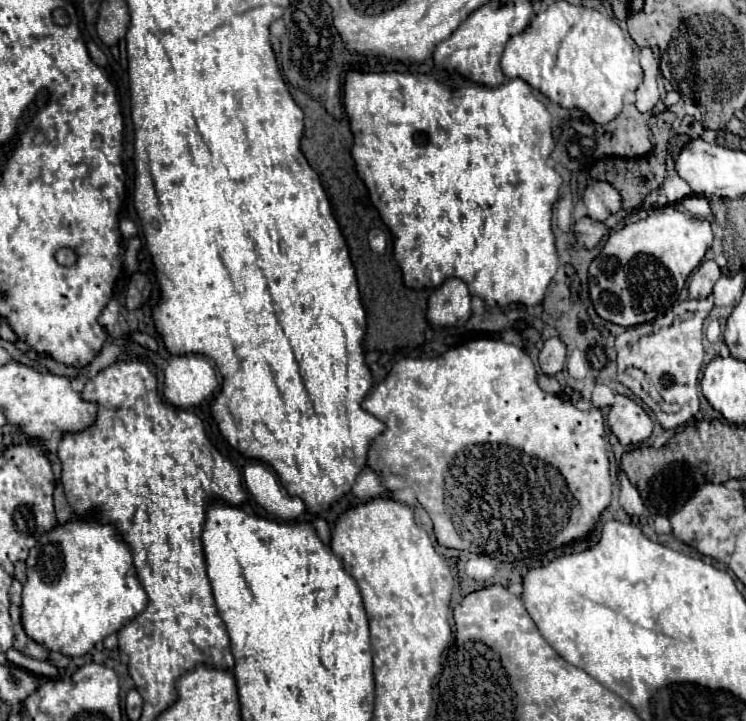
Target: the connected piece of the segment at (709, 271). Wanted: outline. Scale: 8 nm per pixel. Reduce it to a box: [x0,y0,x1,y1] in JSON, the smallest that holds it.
[689,260,721,298]

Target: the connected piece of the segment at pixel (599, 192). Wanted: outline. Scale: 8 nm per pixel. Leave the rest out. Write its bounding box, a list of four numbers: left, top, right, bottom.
[583,182,621,222]

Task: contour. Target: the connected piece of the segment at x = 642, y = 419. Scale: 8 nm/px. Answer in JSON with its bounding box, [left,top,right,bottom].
[607,396,653,446]

